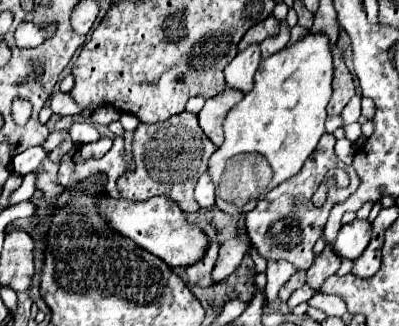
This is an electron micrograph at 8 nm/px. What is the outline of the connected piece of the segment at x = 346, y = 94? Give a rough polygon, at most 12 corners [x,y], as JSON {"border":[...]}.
{"border":[[343,47],[333,51],[335,77],[327,115],[341,115],[357,93],[353,75],[343,63]]}

